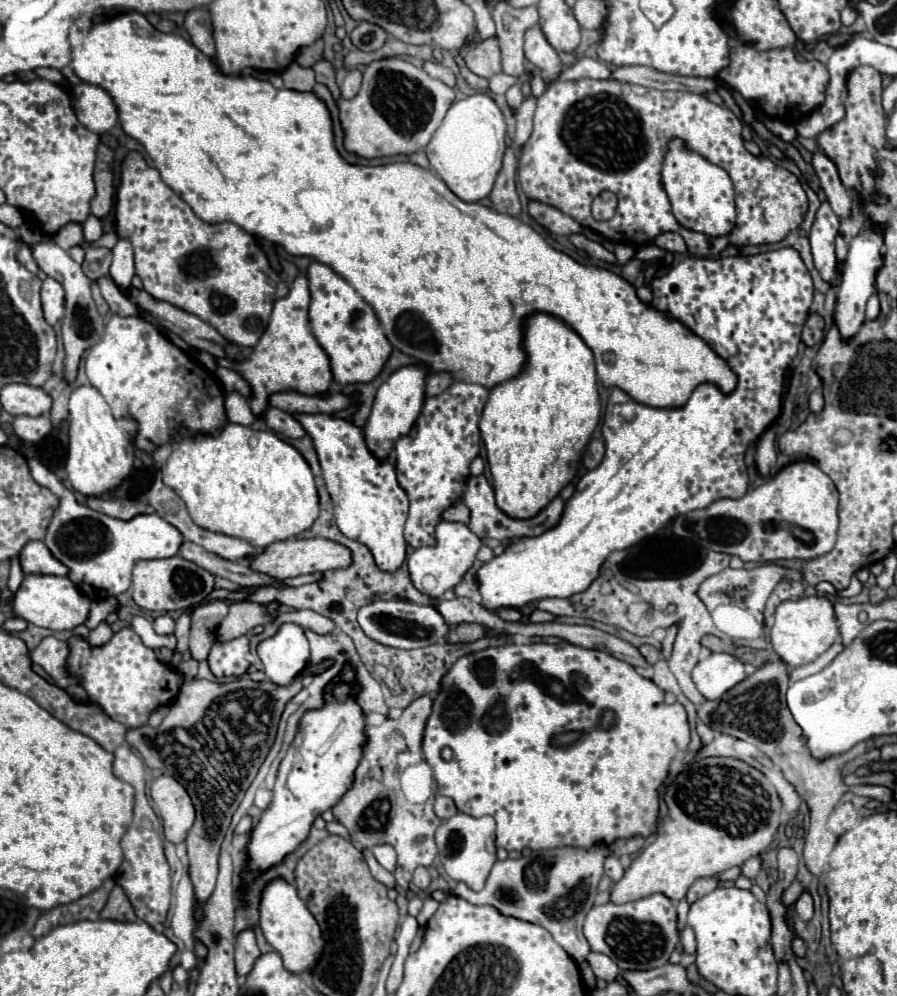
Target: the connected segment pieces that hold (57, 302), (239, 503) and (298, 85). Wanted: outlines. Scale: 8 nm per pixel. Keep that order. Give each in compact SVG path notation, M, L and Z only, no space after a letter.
M47 278L43 280L43 286L41 286L41 308L43 308L43 314L45 314L45 320L55 326L59 322L59 318L63 316L63 286L53 280L53 278Z
M227 424L219 436L197 434L195 438L185 438L175 444L167 464L163 466L163 482L179 494L197 526L241 538L257 548L301 534L311 528L319 516L313 472L303 456L273 432L259 432L241 424Z
M293 62L283 72L283 82L285 82L285 88L289 88L289 90L311 92L315 86L315 74L311 68L301 68L301 66L297 66L297 62Z

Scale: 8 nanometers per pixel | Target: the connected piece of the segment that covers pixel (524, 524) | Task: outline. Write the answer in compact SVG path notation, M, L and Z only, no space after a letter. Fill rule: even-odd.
M471 476L463 494L463 504L471 510L471 522L469 522L469 530L473 534L477 534L479 538L495 538L495 540L515 540L515 538L525 538L525 534L543 534L545 530L549 530L549 526L557 526L557 522L561 520L561 506L565 506L565 500L561 496L557 496L547 508L543 508L535 518L531 520L513 520L507 514L503 514L497 506L495 506L495 498L493 498L493 488L487 482L485 476Z

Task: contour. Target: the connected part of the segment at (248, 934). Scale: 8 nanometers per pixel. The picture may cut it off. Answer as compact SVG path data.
M245 930L237 936L235 942L235 968L239 976L247 976L249 970L253 970L253 962L261 956L253 930Z

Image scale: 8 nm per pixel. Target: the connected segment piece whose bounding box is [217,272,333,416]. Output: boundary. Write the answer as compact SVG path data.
M303 272L295 278L289 294L275 302L269 326L253 352L237 364L227 358L219 358L217 363L220 367L235 370L243 380L247 380L251 388L249 404L255 416L261 414L261 410L269 408L269 396L277 392L293 390L305 396L323 396L329 392L333 372L329 366L329 356L325 350L321 350L321 344L309 330L309 286Z

